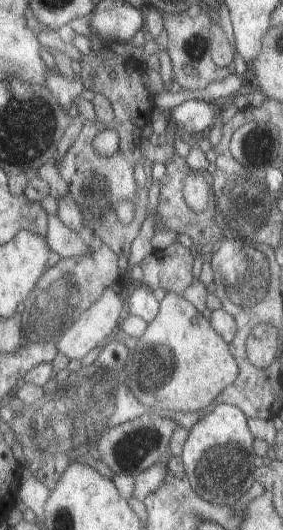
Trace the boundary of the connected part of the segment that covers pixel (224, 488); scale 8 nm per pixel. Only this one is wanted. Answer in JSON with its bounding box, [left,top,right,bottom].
[181,404,253,508]

